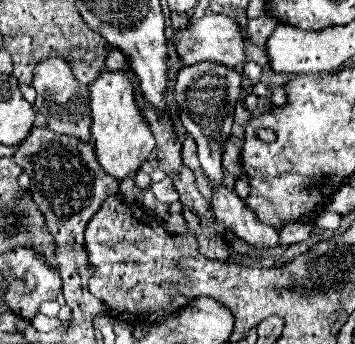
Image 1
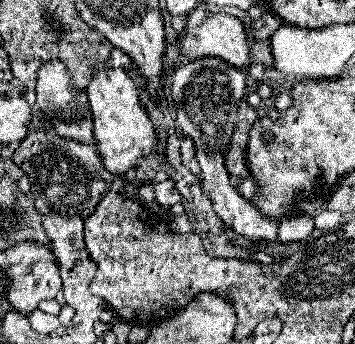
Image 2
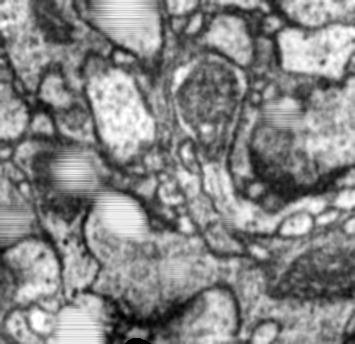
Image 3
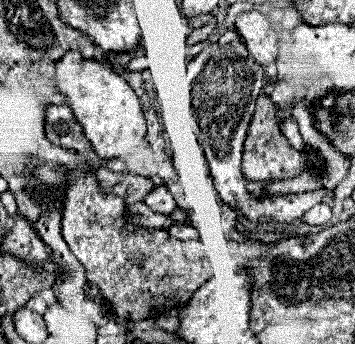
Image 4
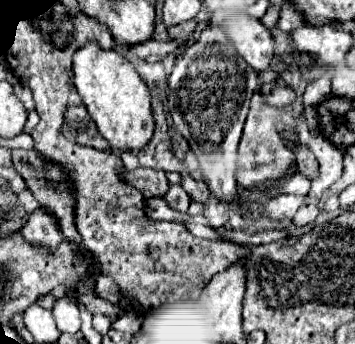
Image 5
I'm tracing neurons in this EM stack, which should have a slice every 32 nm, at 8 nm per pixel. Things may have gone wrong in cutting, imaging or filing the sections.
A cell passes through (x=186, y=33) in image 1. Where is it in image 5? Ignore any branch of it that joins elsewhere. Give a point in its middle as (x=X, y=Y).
(x=254, y=42)

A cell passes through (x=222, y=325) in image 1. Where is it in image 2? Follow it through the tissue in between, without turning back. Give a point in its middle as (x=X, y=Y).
(x=206, y=323)

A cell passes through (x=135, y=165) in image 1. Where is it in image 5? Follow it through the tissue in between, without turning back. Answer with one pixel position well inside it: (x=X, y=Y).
(x=113, y=90)

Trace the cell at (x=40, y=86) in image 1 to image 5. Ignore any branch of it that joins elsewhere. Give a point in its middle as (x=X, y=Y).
(x=79, y=129)

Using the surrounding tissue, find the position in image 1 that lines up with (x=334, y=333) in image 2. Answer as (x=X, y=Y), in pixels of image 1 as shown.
(x=334, y=333)

